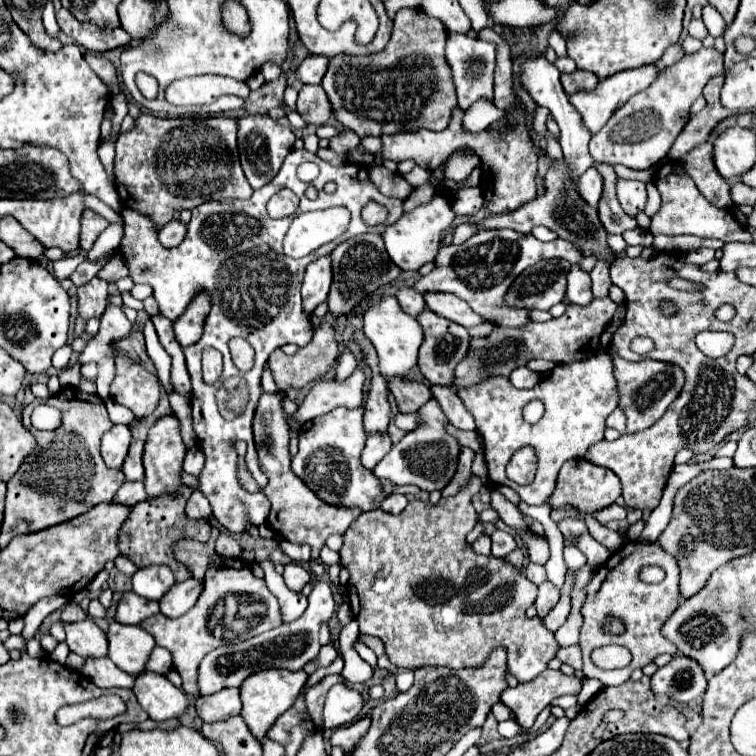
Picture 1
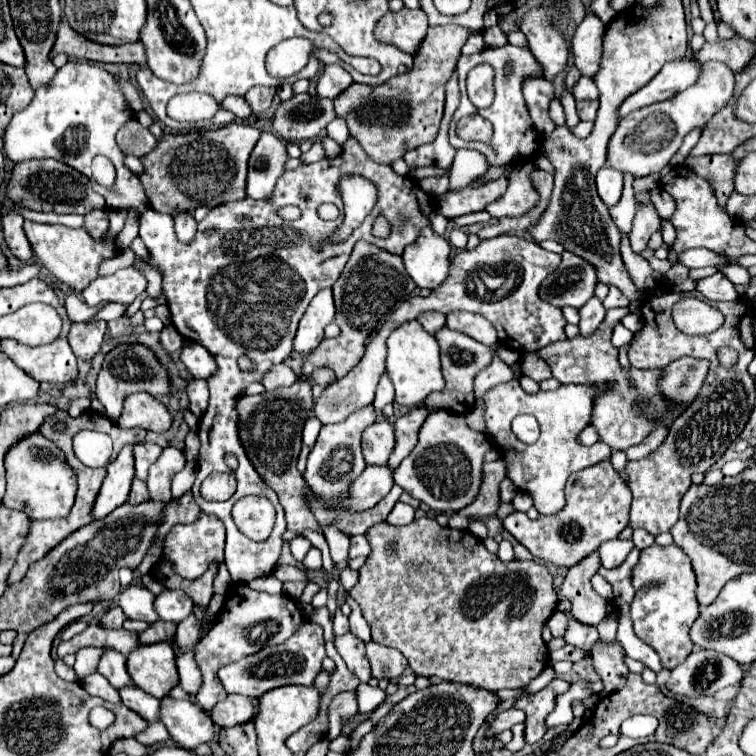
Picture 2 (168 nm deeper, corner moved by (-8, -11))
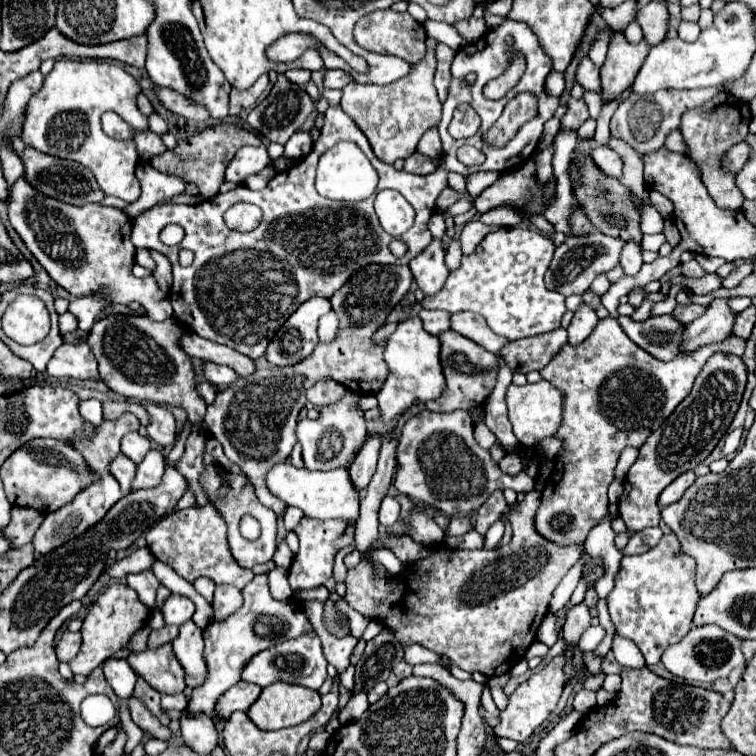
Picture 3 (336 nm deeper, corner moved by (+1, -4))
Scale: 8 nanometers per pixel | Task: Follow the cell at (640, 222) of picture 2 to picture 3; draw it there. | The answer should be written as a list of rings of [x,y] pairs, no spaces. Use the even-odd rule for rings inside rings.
[[[634,241],[626,243],[626,249],[622,249],[622,257],[620,257],[620,265],[624,269],[624,275],[636,275],[642,267],[642,253],[640,253],[640,245]]]

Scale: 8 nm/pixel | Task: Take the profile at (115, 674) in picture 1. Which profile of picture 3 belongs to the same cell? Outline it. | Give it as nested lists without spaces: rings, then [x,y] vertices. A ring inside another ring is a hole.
[[[130,697],[128,699],[128,707],[130,707],[130,713],[132,713],[132,721],[144,731],[144,733],[150,733],[152,737],[156,739],[162,739],[162,741],[170,741],[174,737],[174,731],[170,731],[166,725],[162,725],[148,709],[142,701],[138,701],[136,697]]]

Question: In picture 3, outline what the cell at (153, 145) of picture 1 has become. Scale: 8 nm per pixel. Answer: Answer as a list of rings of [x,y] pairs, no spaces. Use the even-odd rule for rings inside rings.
[[[222,123],[222,125],[214,125],[210,129],[204,129],[202,133],[194,135],[194,137],[180,141],[174,151],[166,151],[164,155],[154,157],[150,161],[150,165],[162,173],[184,177],[186,183],[194,183],[200,189],[200,195],[204,199],[210,199],[218,193],[220,185],[224,183],[224,169],[228,167],[228,163],[232,161],[236,151],[244,145],[260,145],[260,143],[262,143],[260,137],[256,137],[248,129],[232,125],[232,123],[226,123],[226,125]]]

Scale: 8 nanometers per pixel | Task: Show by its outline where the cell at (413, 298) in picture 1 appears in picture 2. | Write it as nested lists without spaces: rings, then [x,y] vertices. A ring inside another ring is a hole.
[[[423,312],[417,320],[429,334],[435,334],[441,326],[445,326],[445,316],[441,312]]]

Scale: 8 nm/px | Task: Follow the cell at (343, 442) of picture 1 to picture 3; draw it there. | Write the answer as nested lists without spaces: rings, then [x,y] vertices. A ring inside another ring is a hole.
[[[348,391],[348,395],[344,399],[340,399],[338,403],[328,405],[326,409],[320,409],[320,417],[316,421],[312,421],[312,419],[298,421],[296,437],[302,445],[302,457],[310,471],[326,471],[326,465],[332,465],[332,467],[350,465],[350,461],[354,457],[354,449],[366,437],[364,413],[356,407],[358,397],[360,395],[354,395]]]

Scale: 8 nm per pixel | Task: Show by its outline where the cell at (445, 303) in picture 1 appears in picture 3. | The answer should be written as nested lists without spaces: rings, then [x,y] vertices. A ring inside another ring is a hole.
[[[456,313],[456,315],[452,315],[450,323],[452,323],[452,329],[456,333],[472,339],[474,343],[482,345],[484,349],[488,349],[492,353],[498,353],[508,343],[506,337],[496,335],[488,327],[488,323],[486,323],[486,319],[482,315],[476,315],[476,313]]]

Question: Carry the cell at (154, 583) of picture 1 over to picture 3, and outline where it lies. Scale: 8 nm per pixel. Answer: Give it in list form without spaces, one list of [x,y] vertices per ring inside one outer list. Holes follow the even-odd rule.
[[[172,595],[170,599],[166,599],[164,607],[162,607],[162,615],[166,625],[184,625],[186,621],[192,619],[194,615],[194,603],[188,597],[182,595]]]

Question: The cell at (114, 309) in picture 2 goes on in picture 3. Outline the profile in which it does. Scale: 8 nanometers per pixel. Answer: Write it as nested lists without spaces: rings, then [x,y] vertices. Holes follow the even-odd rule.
[[[64,313],[64,315],[60,315],[58,325],[60,325],[60,335],[66,335],[66,333],[78,329],[78,321],[76,321],[76,317],[74,317],[72,313]]]

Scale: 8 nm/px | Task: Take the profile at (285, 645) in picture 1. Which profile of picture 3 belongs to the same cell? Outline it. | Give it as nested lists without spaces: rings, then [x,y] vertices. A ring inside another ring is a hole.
[[[308,633],[290,641],[284,641],[280,645],[272,645],[272,649],[266,649],[262,653],[258,653],[242,671],[242,679],[256,683],[260,687],[268,687],[272,683],[284,681],[284,683],[296,683],[296,685],[304,685],[310,689],[320,689],[320,685],[326,681],[328,673],[326,673],[328,661],[322,653],[322,645],[316,633]]]

